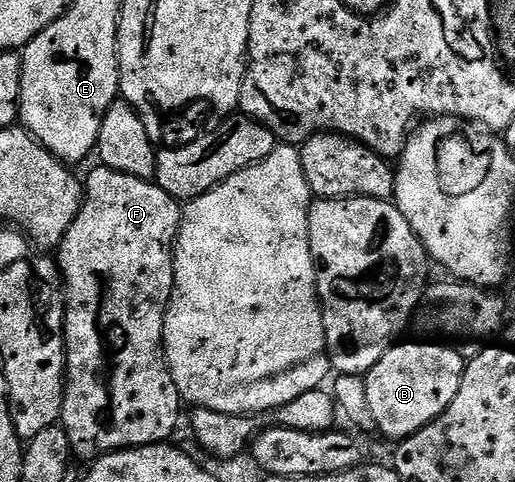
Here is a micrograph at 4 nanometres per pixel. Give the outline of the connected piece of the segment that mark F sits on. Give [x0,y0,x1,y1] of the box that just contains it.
[55,167,182,463]

